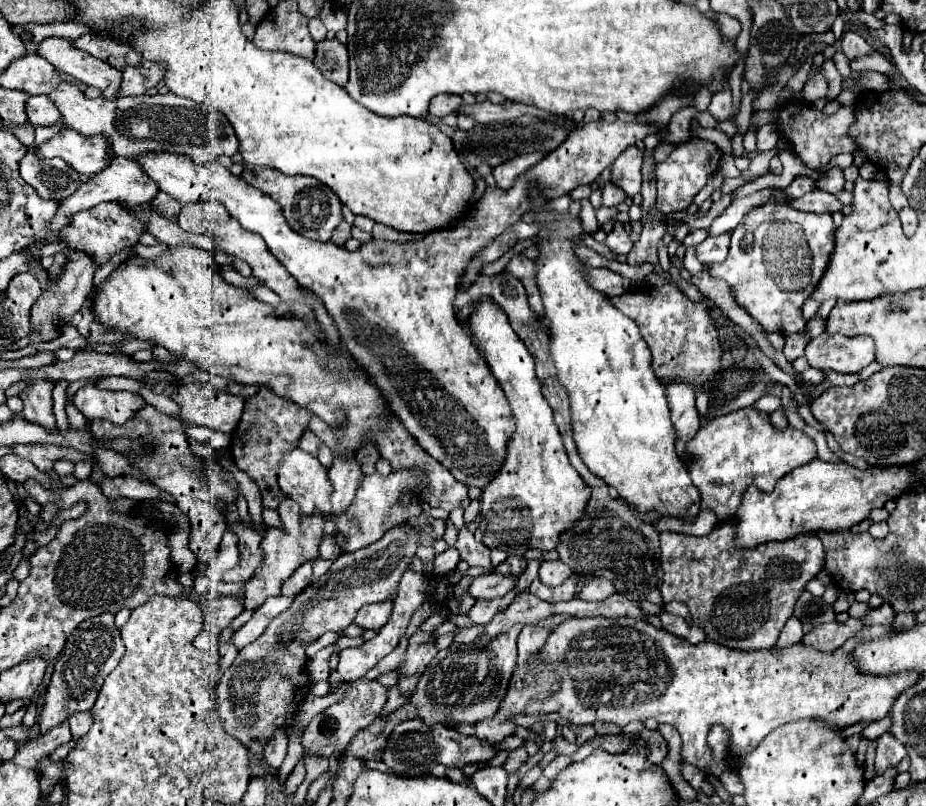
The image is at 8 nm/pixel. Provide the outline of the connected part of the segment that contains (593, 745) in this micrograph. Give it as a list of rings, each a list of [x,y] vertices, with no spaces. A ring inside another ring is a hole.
[[[623,734],[619,736],[595,736],[593,740],[589,740],[585,746],[579,748],[579,752],[573,756],[573,760],[583,760],[589,754],[593,754],[595,750],[607,750],[607,752],[623,752],[629,746],[629,738],[625,738]]]

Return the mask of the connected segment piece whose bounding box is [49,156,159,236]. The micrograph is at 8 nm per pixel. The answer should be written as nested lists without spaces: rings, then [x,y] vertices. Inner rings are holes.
[[[117,156],[105,170],[97,172],[95,176],[91,176],[89,182],[81,184],[69,198],[59,200],[59,208],[55,212],[55,216],[49,220],[49,230],[53,236],[59,236],[59,232],[71,224],[73,214],[81,212],[81,210],[89,210],[91,206],[97,206],[101,202],[111,202],[111,200],[121,200],[125,204],[131,206],[139,206],[139,204],[147,204],[155,194],[157,194],[157,186],[151,182],[151,178],[137,166],[135,160],[129,158],[121,158]]]

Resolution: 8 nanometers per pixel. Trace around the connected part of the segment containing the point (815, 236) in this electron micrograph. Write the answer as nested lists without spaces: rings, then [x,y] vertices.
[[[767,202],[763,208],[751,210],[743,222],[731,232],[731,248],[725,262],[711,266],[711,274],[731,284],[737,300],[765,326],[767,332],[799,334],[805,332],[807,320],[801,316],[803,302],[815,292],[821,276],[825,274],[835,246],[835,224],[831,214],[809,214],[793,210],[785,202]]]

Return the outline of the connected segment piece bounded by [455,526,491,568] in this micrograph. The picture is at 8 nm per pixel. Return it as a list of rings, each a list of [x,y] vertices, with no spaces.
[[[461,528],[459,532],[459,538],[457,538],[457,550],[461,554],[463,560],[469,562],[469,566],[481,566],[481,568],[491,568],[491,550],[483,544],[483,542],[477,542],[473,538],[473,534],[469,532],[469,528]]]

